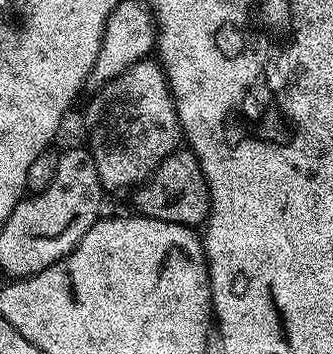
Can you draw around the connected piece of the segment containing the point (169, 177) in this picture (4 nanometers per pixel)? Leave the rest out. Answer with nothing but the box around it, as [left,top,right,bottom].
[133,146,210,228]

